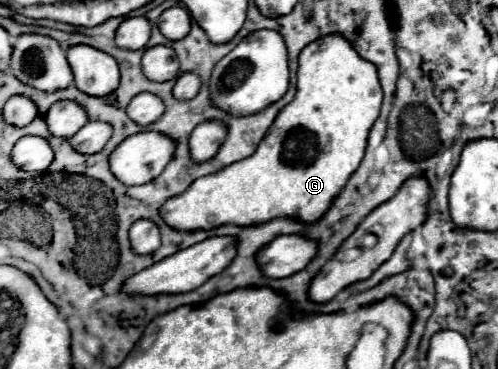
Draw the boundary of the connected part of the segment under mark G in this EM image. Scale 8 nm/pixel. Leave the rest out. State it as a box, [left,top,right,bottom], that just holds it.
[159,35,383,233]

